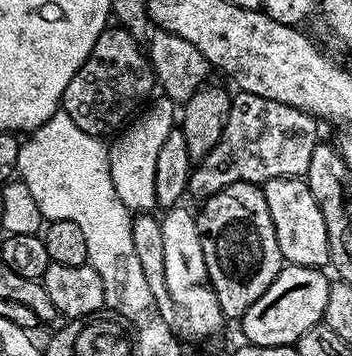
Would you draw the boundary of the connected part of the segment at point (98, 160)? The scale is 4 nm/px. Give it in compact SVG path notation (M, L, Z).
M62 111L53 114L41 127L30 130L28 137L31 138L24 140L19 146L17 177L33 195L41 217L48 222L77 223L77 227L81 227L85 234L85 243L89 247L87 264L95 268L97 275L101 275L101 287L105 287L104 306L108 310L111 308L112 314L120 313L115 314L120 318L142 318L148 312L146 309L152 308L153 302L149 282L145 280L141 263L137 259L137 250L133 247L133 214L117 197L117 191L113 187L113 175L109 173L108 142L81 131L81 127L77 127L77 123L73 123L73 119L69 119L69 115Z

